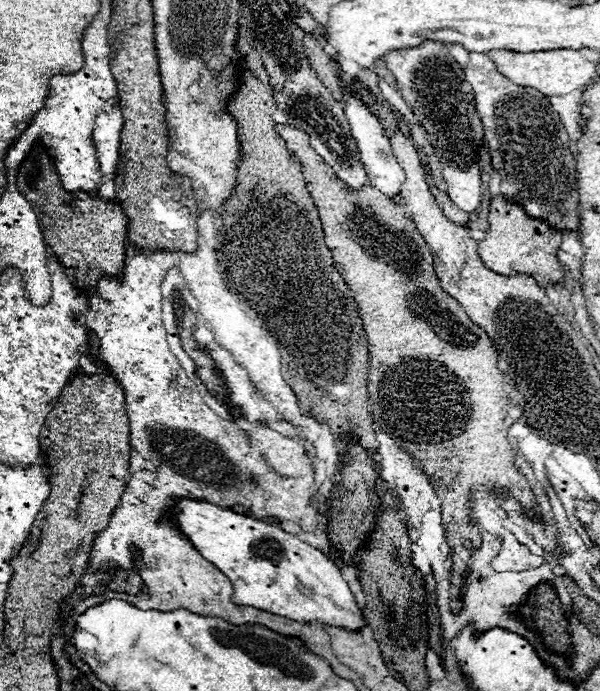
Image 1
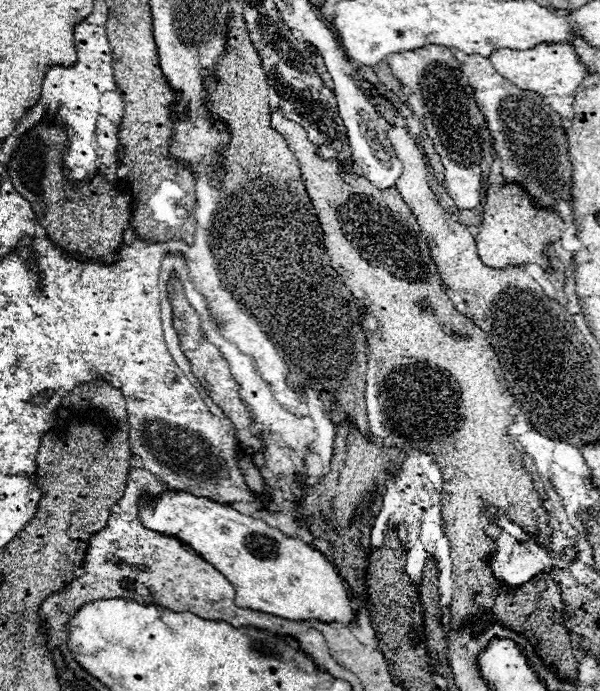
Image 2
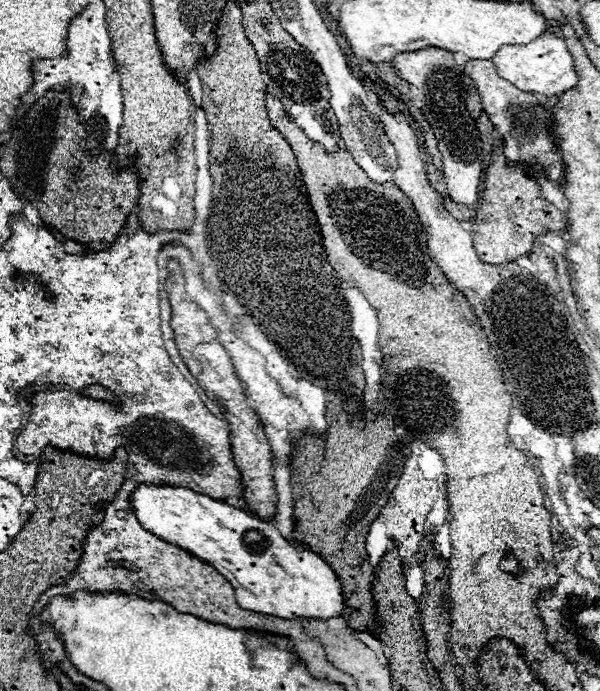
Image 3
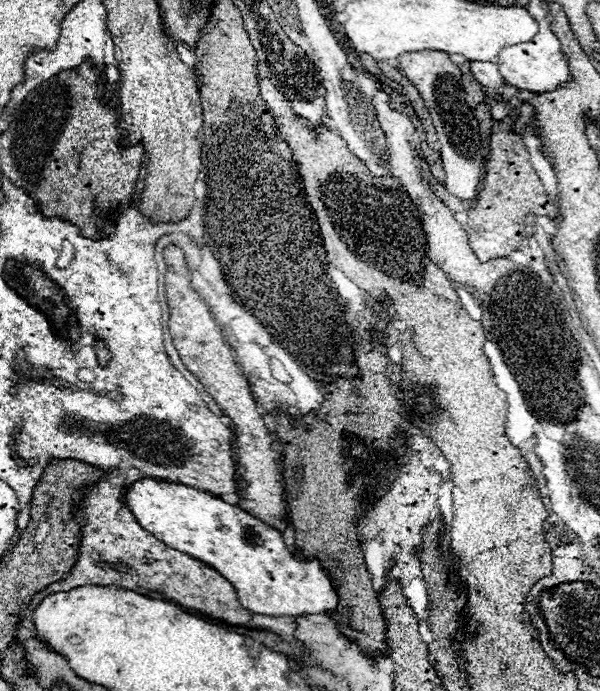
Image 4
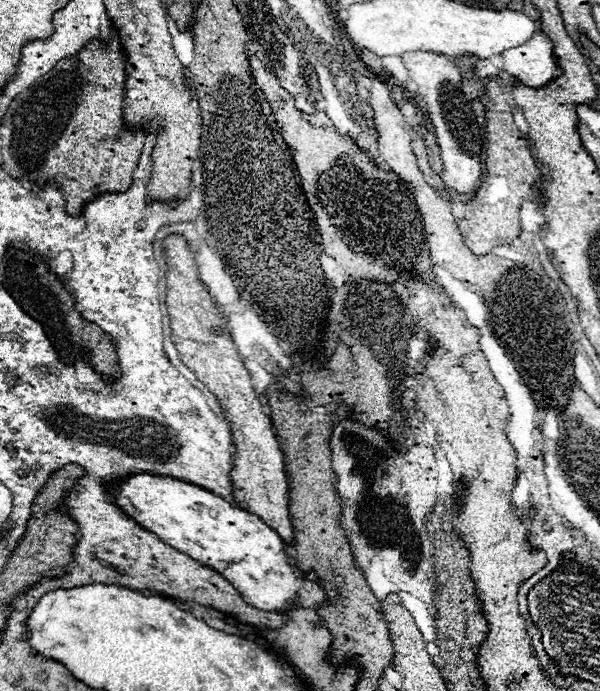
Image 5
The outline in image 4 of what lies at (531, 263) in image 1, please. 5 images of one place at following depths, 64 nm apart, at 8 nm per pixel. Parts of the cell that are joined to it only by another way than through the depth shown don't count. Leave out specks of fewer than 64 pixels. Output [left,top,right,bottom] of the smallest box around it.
[462,116,558,260]

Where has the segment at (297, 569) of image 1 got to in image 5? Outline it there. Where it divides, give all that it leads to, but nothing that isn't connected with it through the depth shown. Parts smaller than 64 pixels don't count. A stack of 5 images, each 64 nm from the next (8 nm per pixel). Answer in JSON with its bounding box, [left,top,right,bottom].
[112,474,324,612]

